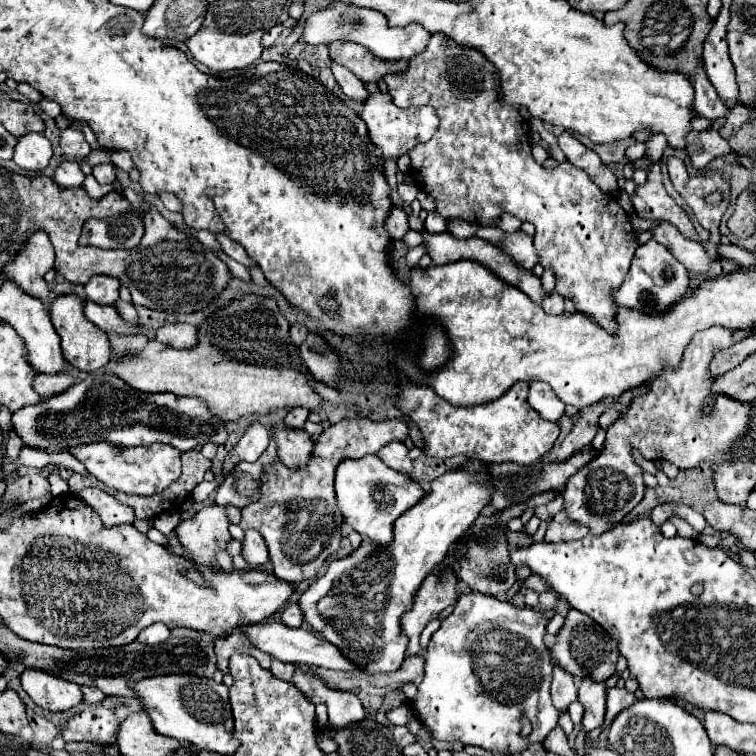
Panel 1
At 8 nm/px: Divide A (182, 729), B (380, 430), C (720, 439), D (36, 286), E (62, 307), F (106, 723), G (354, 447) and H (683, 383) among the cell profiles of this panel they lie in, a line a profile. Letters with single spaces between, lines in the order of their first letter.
A
B G
C H
D
E
F

